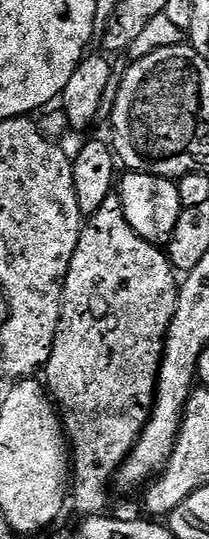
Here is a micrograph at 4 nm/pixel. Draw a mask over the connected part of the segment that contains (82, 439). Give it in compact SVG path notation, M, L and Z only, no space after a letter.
M116 193L108 195L106 201L102 201L102 209L98 209L98 213L87 216L86 222L83 224L83 230L80 232L80 240L74 249L74 257L70 261L68 275L64 279L63 284L64 298L60 312L60 324L56 327L56 339L52 342L52 352L46 366L43 368L42 375L46 380L47 394L59 412L63 422L63 429L66 432L67 442L70 444L70 467L74 472L74 482L70 487L70 495L73 500L76 498L76 511L80 514L80 517L87 517L109 510L107 508L108 486L114 483L120 466L127 459L132 448L135 447L138 437L150 417L152 403L156 400L156 378L160 372L160 362L164 352L164 338L168 335L170 321L174 317L174 309L180 296L180 289L178 286L178 272L172 266L167 254L157 244L149 243L148 240L143 239L132 228L130 221L126 221L126 213L122 209L122 201L119 194Z

